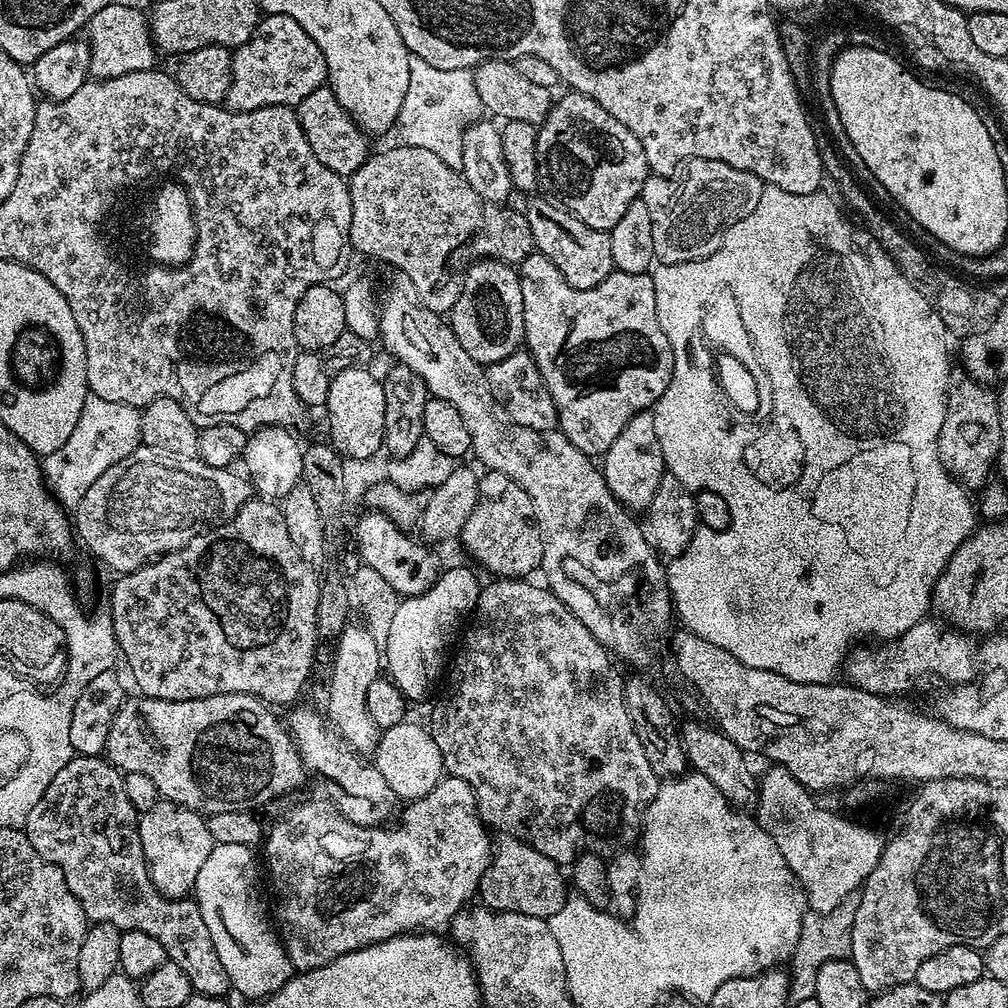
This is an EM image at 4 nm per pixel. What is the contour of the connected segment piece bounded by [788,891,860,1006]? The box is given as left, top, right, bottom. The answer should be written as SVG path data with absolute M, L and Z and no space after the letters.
M854 891L844 897L834 910L826 914L810 912L805 920L801 921L799 940L788 960L789 1005L815 999L814 987L821 966L830 959L845 959L851 955L852 932L859 901L860 893Z

